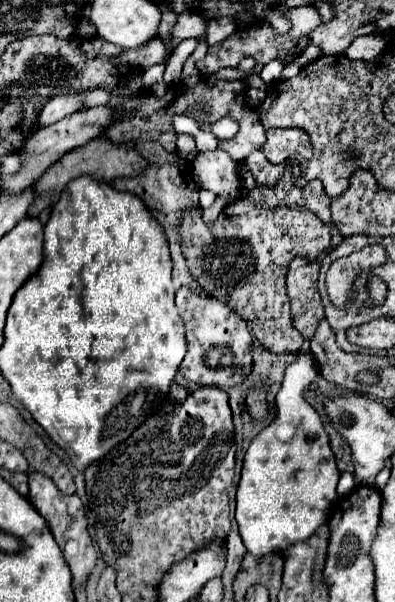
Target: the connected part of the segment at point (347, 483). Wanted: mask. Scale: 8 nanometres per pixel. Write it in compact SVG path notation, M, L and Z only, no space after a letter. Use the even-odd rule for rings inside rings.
M345 471L345 473L341 475L341 479L339 479L337 491L339 491L339 495L349 495L353 489L355 489L355 477L353 477L353 473Z

